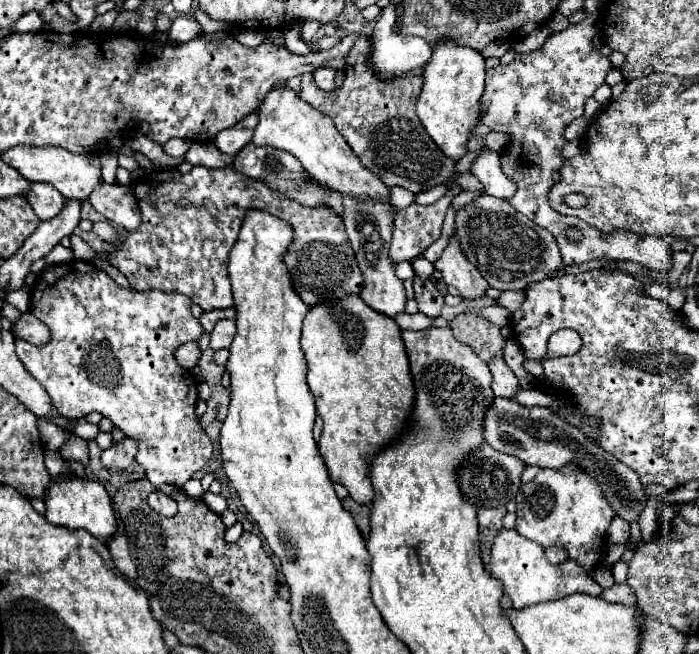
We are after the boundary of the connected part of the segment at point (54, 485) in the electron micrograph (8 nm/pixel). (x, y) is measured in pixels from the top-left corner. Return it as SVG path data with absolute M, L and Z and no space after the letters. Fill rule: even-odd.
M52 476L52 482L48 490L44 490L44 506L46 506L46 520L58 526L68 526L72 530L82 528L88 530L98 540L106 540L116 532L116 518L112 512L112 502L106 492L106 488L96 482L82 476Z

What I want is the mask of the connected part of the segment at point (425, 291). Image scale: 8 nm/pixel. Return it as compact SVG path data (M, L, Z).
M414 278L414 292L416 292L416 302L422 314L430 318L438 318L440 310L444 306L444 296L438 292L436 284L430 278Z

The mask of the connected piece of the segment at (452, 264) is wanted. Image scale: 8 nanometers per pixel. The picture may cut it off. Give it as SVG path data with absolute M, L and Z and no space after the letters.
M450 236L448 246L444 248L442 256L434 262L434 266L442 272L444 282L448 286L458 288L462 298L480 298L488 288L480 270L466 260L464 250L460 250L460 244L456 242L456 236Z

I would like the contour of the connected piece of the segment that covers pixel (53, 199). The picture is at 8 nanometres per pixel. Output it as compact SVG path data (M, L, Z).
M42 182L30 184L26 200L32 204L32 208L40 220L54 218L64 206L64 196L54 186L48 186Z

